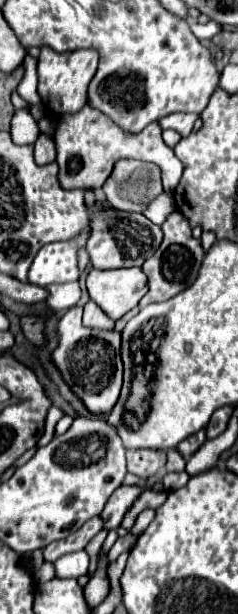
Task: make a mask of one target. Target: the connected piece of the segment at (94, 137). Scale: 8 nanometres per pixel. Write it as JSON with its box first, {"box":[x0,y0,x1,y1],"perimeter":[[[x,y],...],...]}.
{"box":[47,101,183,193],"perimeter":[[[89,101],[77,113],[59,115],[59,113],[47,111],[47,117],[53,121],[53,127],[55,127],[53,141],[57,149],[59,181],[65,189],[75,189],[75,187],[99,189],[105,183],[105,179],[111,175],[115,161],[125,159],[125,157],[159,165],[163,171],[163,187],[167,193],[173,193],[175,185],[181,179],[183,165],[175,157],[173,149],[163,143],[159,123],[151,123],[147,125],[147,129],[139,133],[123,133],[123,129],[119,129],[109,117],[103,117],[99,109],[91,109]]]}

